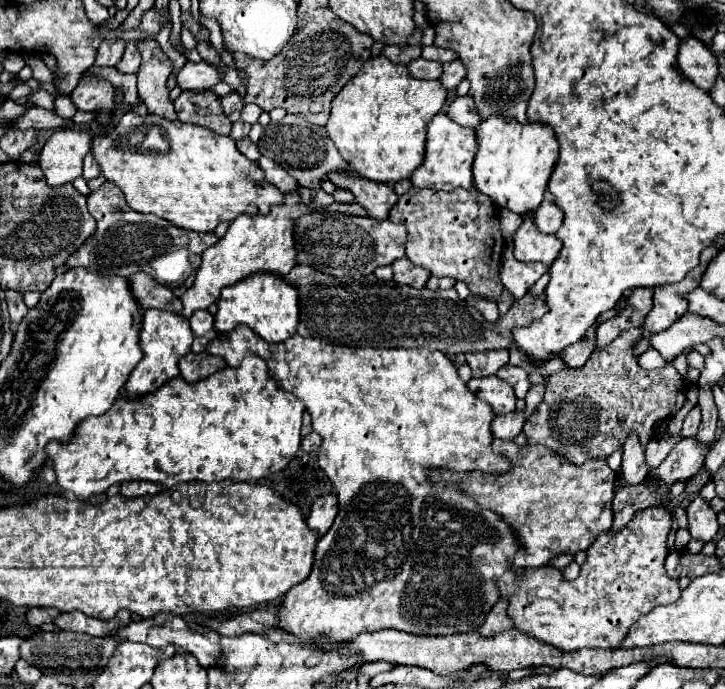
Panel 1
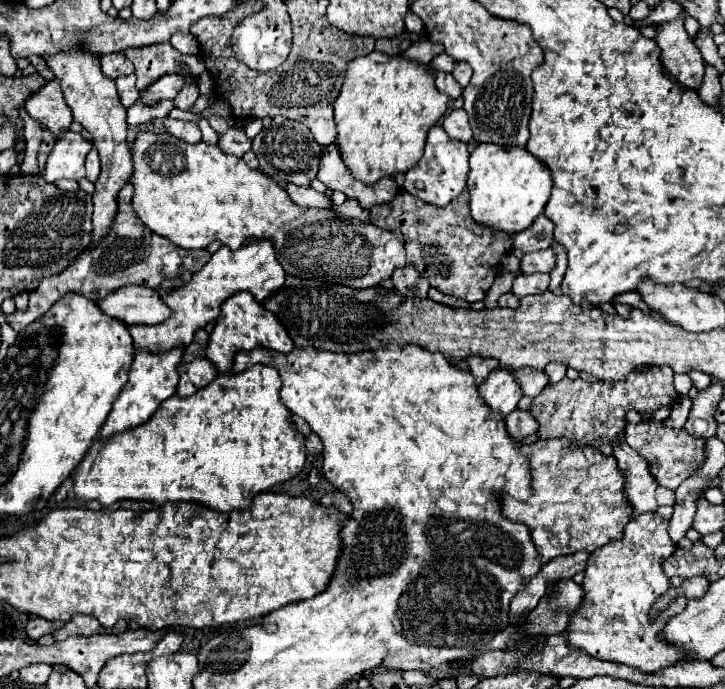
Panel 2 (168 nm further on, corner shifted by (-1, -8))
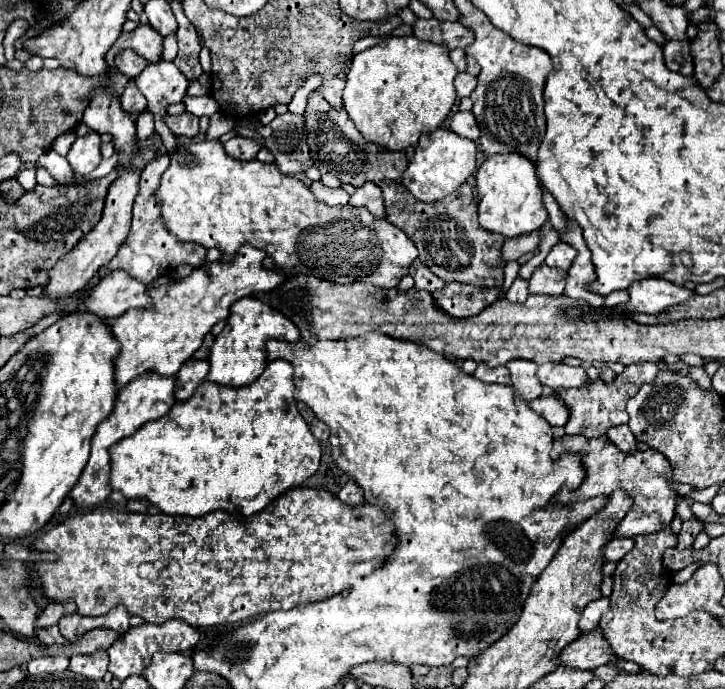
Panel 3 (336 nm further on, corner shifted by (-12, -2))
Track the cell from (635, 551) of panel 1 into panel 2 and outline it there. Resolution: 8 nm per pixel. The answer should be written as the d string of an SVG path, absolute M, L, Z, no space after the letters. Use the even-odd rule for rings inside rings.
M649 512L633 518L621 540L613 540L595 550L585 568L583 604L575 610L567 626L569 646L581 648L599 660L613 660L643 672L657 672L669 668L669 664L679 664L679 660L693 660L693 656L681 656L681 652L669 648L669 644L661 640L665 620L685 610L685 598L679 596L657 620L649 620L649 608L671 586L661 570L661 562L671 556L675 548L677 546L667 534L667 520Z

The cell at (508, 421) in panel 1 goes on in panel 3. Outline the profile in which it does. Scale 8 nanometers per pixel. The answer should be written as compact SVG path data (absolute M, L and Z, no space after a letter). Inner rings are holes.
M554 394L548 396L548 398L540 396L540 398L532 400L528 406L530 406L536 414L540 414L548 424L552 424L552 426L564 426L566 420L568 420L568 410L566 410L566 406L564 406Z

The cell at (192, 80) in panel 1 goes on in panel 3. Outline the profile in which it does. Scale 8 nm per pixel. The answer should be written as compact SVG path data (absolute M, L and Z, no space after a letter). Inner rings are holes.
M156 62L144 68L144 74L136 78L138 90L148 100L148 110L154 114L156 132L162 136L166 150L170 152L176 146L174 134L168 130L164 116L170 104L182 102L186 96L186 76L174 66L174 62Z

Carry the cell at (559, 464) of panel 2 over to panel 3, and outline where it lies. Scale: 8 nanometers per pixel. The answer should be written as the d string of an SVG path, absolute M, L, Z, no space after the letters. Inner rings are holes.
M564 434L562 438L556 438L552 444L552 458L560 458L564 454L578 454L582 458L582 466L586 470L584 482L576 490L562 488L552 502L556 504L570 504L578 502L590 496L608 496L614 490L622 488L632 500L634 506L628 510L628 514L618 522L614 530L614 538L634 538L640 534L652 534L654 530L660 530L662 524L670 524L676 508L676 492L670 490L668 480L672 478L672 468L668 466L668 460L656 452L656 450L644 450L634 454L624 454L618 450L612 442L604 442L604 438L586 438L584 434Z

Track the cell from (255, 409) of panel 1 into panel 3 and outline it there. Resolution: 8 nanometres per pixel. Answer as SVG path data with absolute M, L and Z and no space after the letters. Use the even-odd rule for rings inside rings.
M272 360L272 362L268 362L268 366L266 366L266 370L260 374L260 378L258 378L256 382L248 384L248 386L232 388L232 386L222 386L222 384L216 384L216 382L202 382L202 384L198 386L196 394L194 394L192 398L184 400L184 402L176 402L176 404L172 406L172 410L170 410L170 414L168 414L168 416L164 416L164 418L160 418L160 420L154 420L154 422L148 422L148 424L144 424L140 430L136 430L136 434L132 434L132 436L128 436L128 438L124 438L124 440L116 442L116 444L110 448L110 488L112 488L112 490L122 492L126 498L146 498L150 504L158 506L164 514L172 514L172 516L176 516L176 514L180 514L180 516L204 516L204 514L208 514L208 512L212 512L212 510L228 510L228 512L240 512L240 510L244 510L244 514L252 516L252 514L256 514L256 512L264 510L264 508L266 508L266 506L268 506L268 504L270 504L276 496L280 496L284 490L294 488L294 486L300 486L306 478L310 478L310 476L318 470L318 466L320 466L320 444L318 444L318 440L312 436L312 432L310 432L310 428L308 428L306 420L302 418L302 414L300 414L300 412L298 412L298 408L296 408L296 398L294 398L294 382L292 382L292 366L290 366L286 360Z

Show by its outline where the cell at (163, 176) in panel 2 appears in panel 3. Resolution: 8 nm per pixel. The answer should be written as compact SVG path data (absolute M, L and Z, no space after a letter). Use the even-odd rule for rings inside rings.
M220 140L180 144L168 158L170 166L162 174L160 188L156 190L164 226L182 242L220 248L224 252L222 260L228 260L242 244L250 244L264 250L268 256L276 256L276 266L284 268L286 276L302 272L336 284L370 282L376 288L396 288L400 278L408 274L410 264L418 258L412 240L386 218L374 218L368 210L350 204L328 206L316 202L314 194L298 178L282 174L274 164L262 164L258 160L240 162L226 154Z

